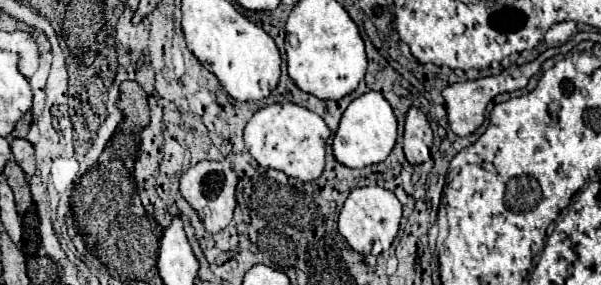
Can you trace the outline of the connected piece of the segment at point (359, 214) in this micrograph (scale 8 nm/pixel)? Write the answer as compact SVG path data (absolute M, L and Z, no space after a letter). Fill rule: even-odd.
M377 184L373 186L363 186L363 188L357 188L353 190L341 212L339 212L339 234L347 240L347 244L367 256L367 254L373 254L373 256L379 256L383 250L389 250L391 242L395 240L397 236L397 230L399 230L399 220L401 220L401 204L397 200L397 196L391 192L391 190L385 190Z

